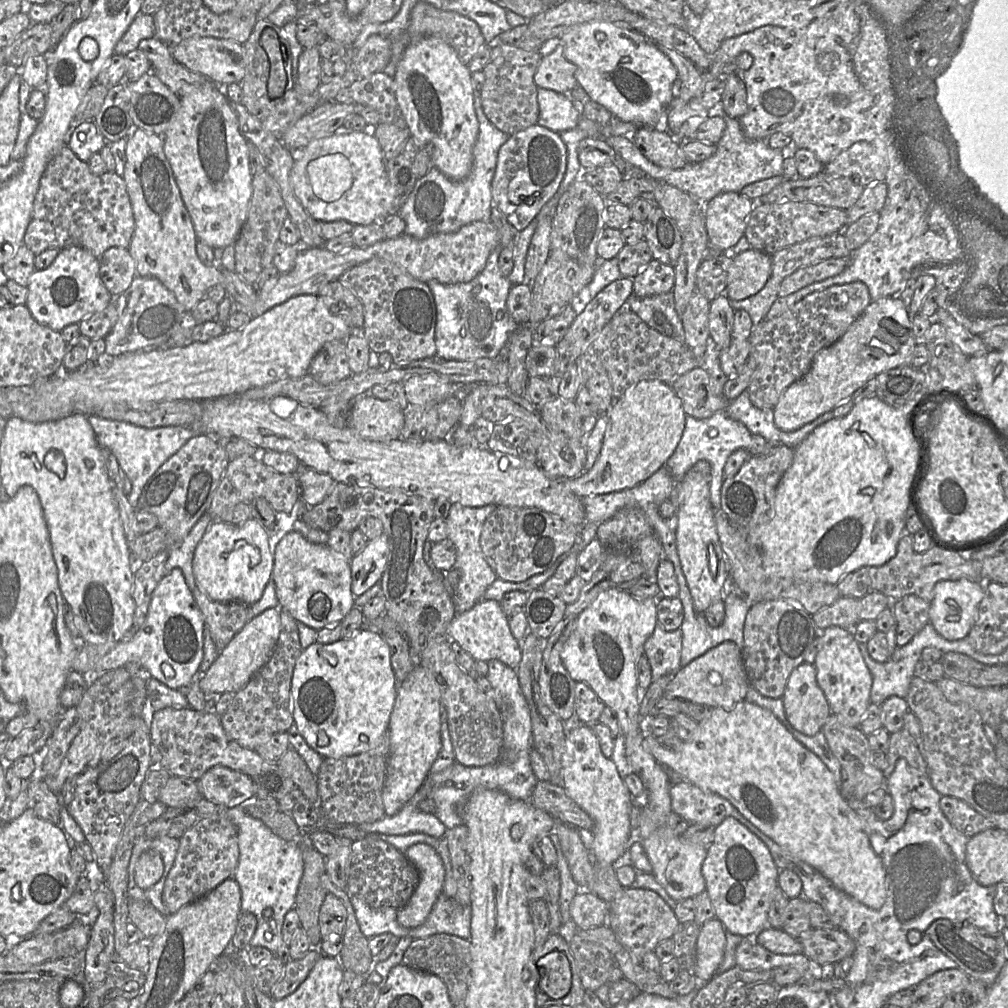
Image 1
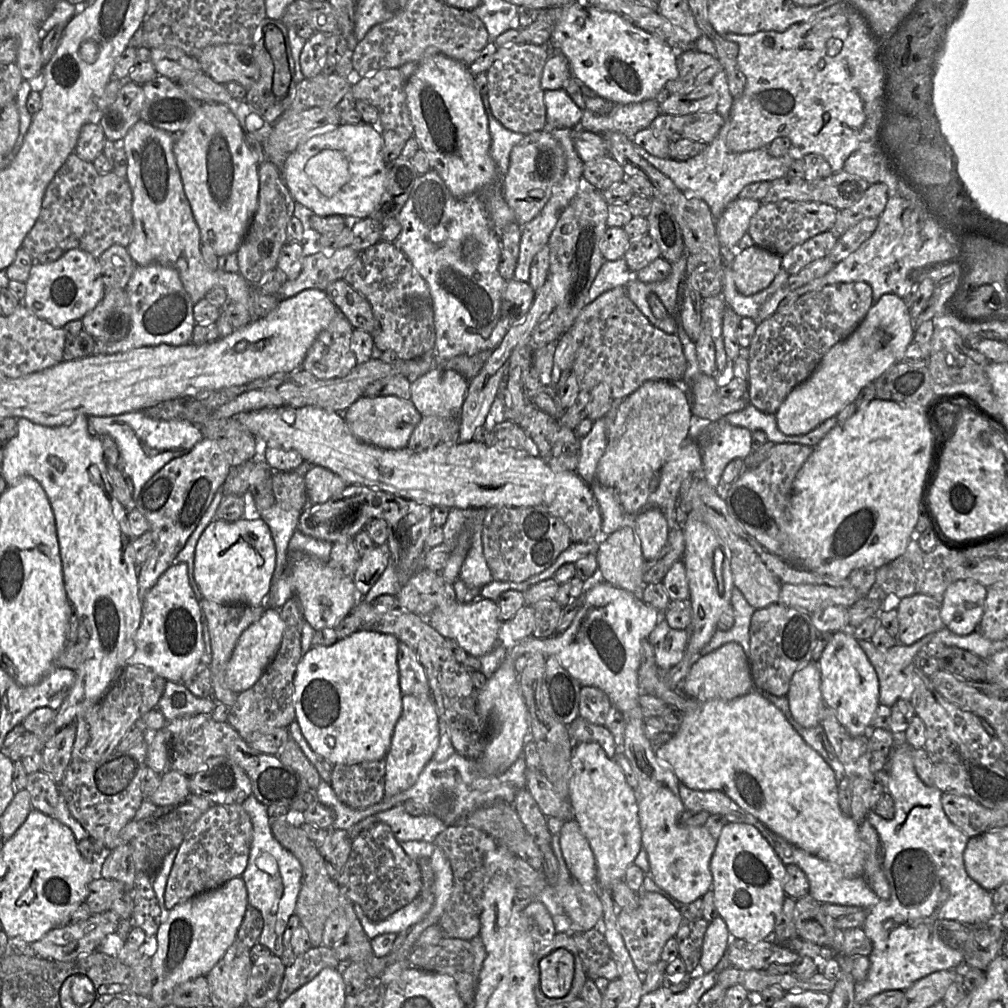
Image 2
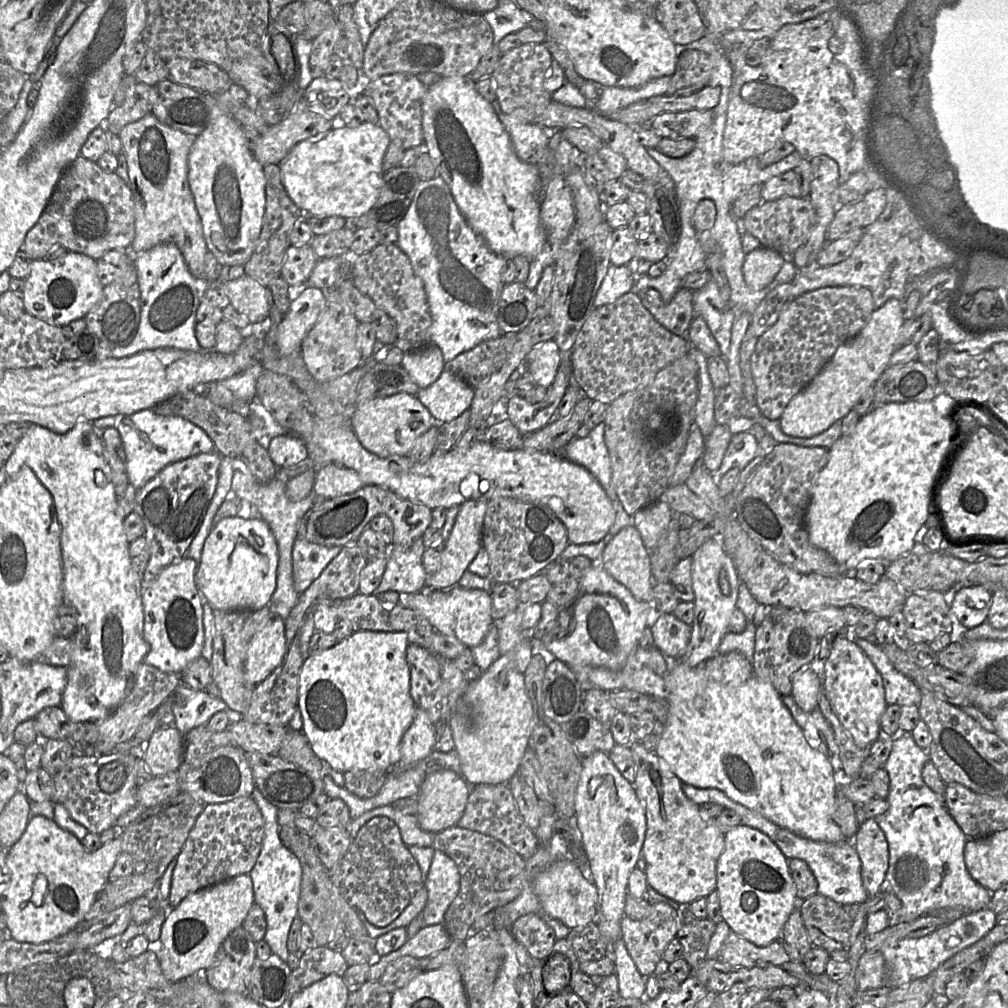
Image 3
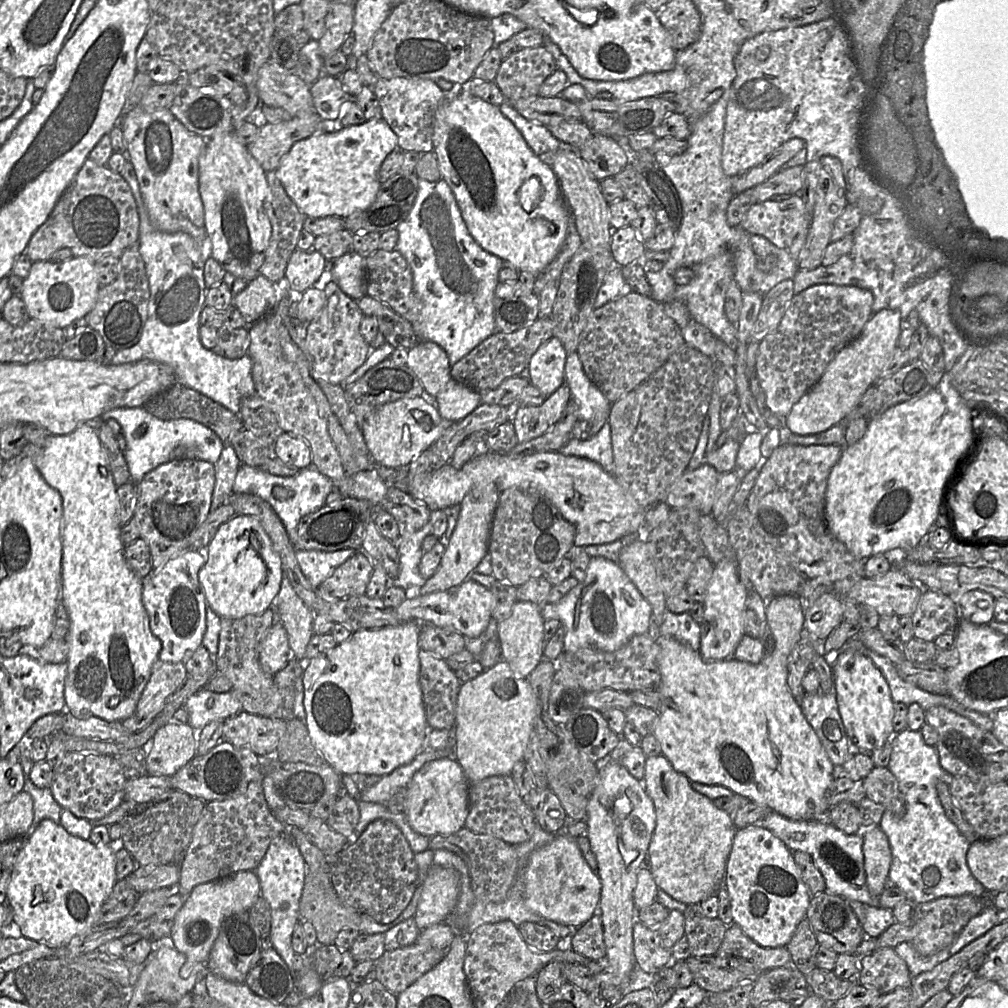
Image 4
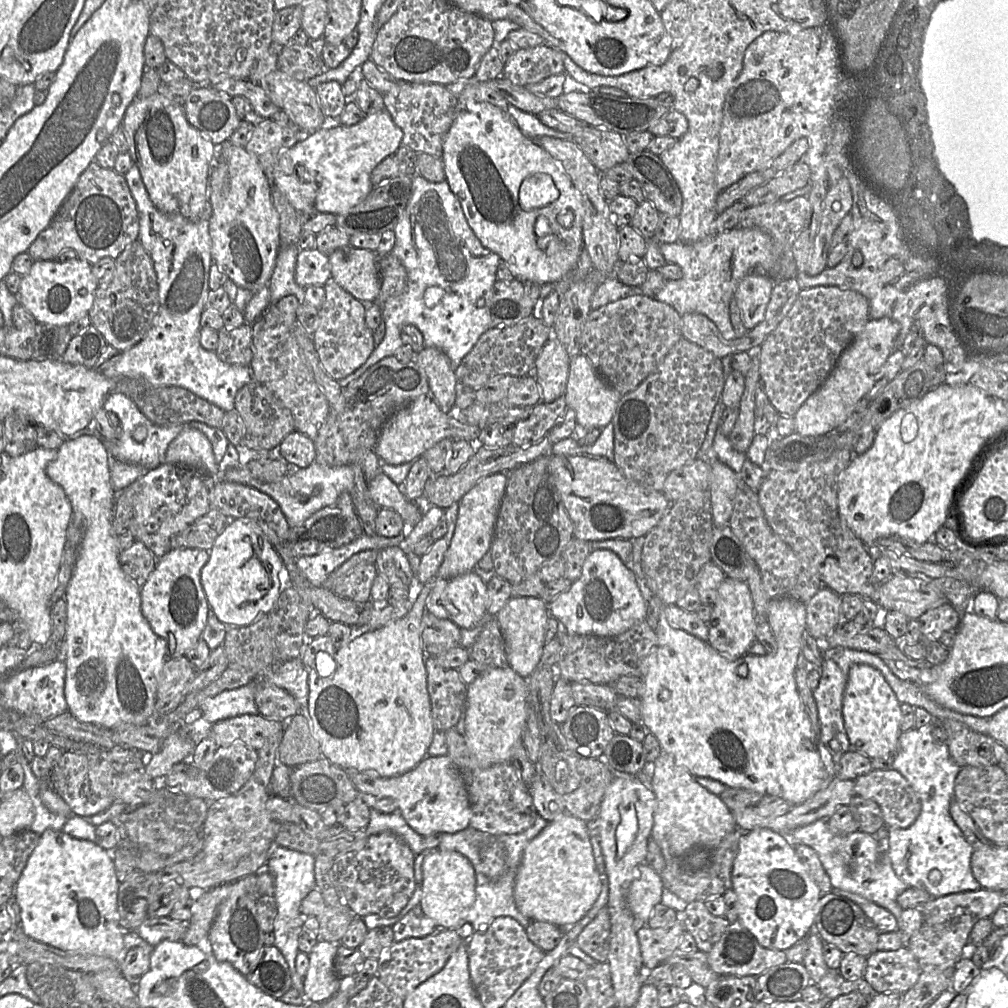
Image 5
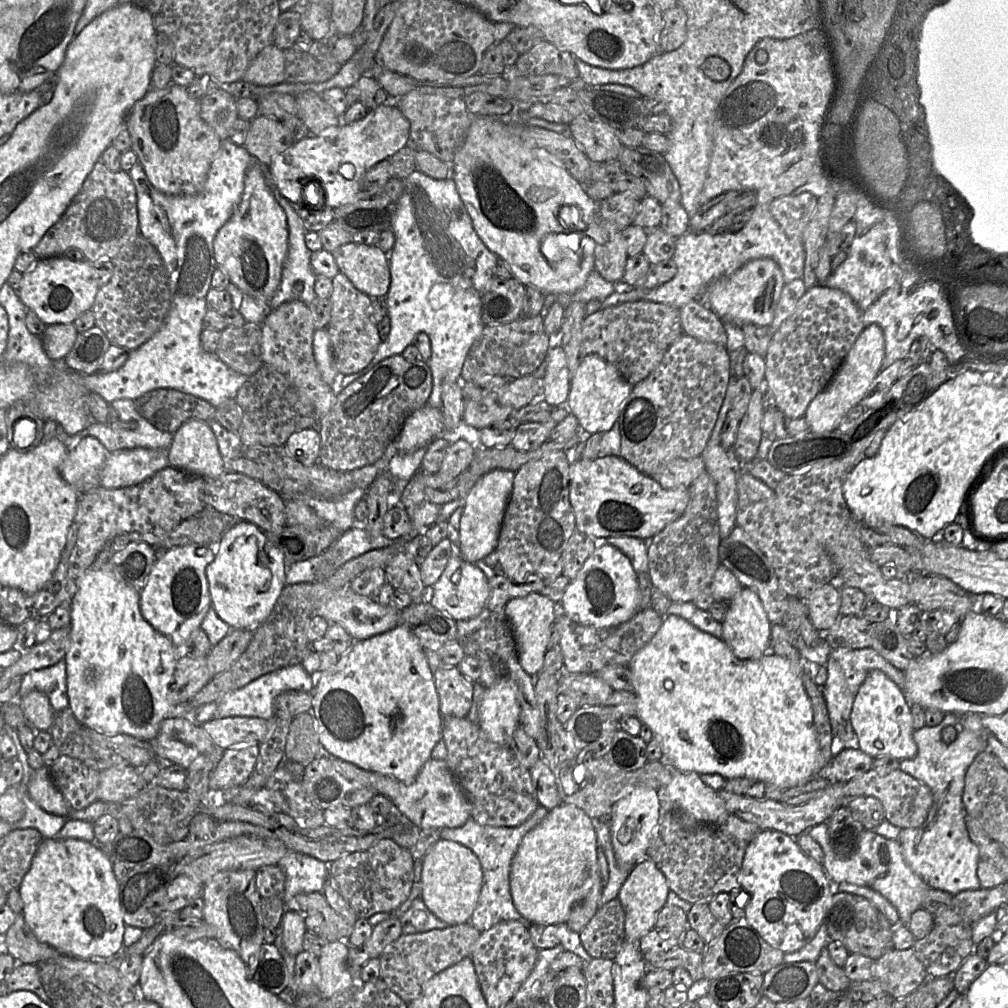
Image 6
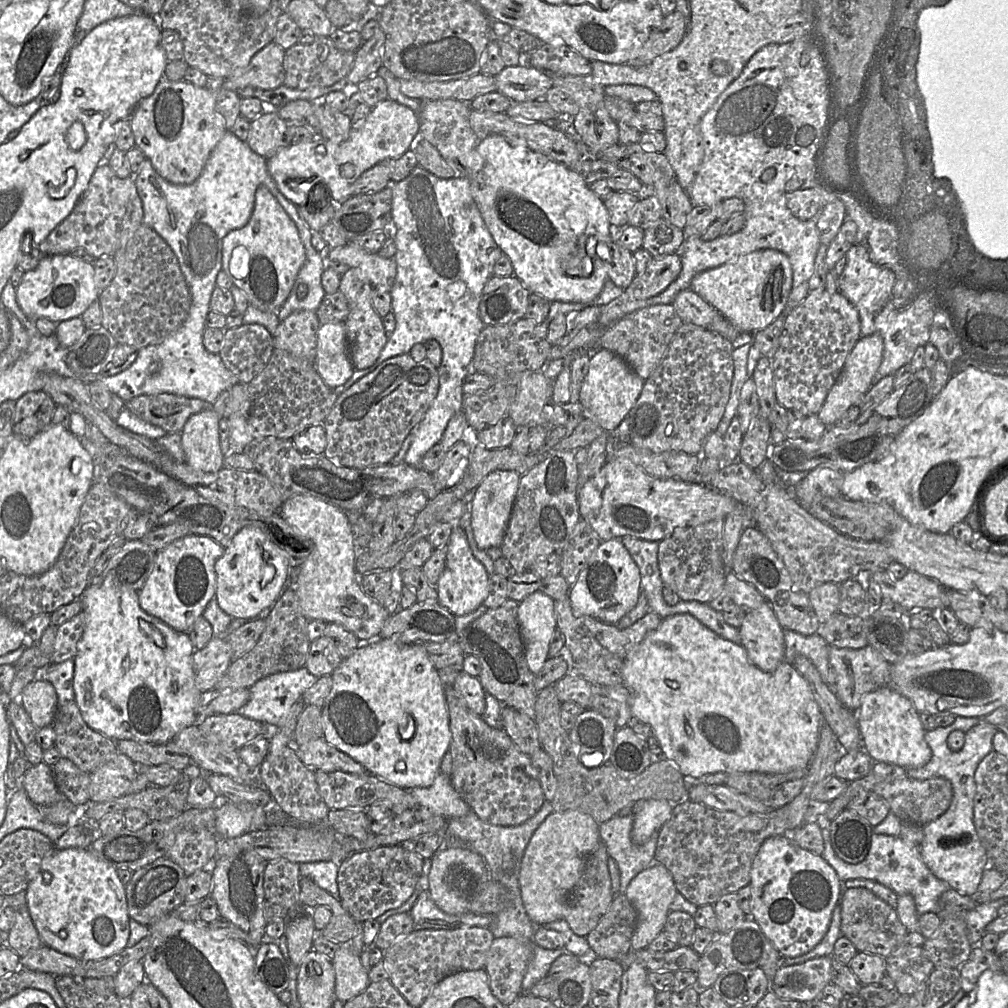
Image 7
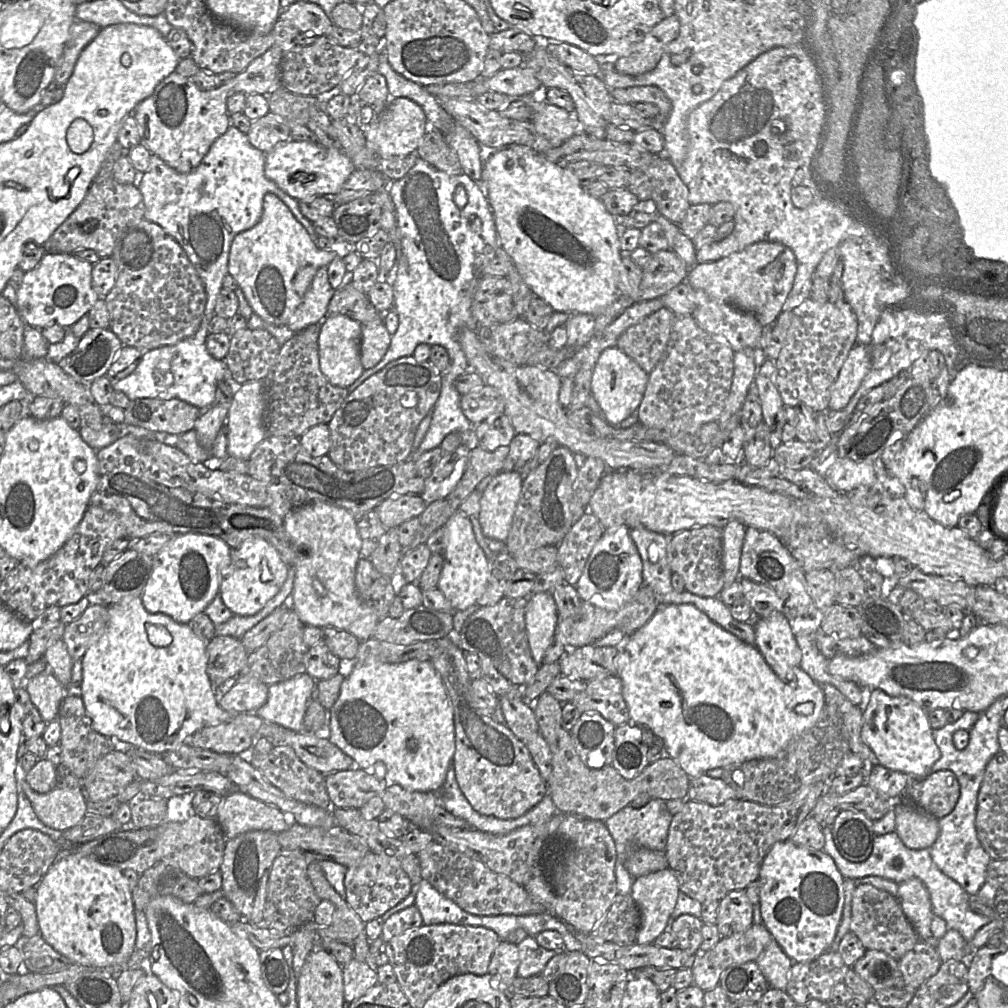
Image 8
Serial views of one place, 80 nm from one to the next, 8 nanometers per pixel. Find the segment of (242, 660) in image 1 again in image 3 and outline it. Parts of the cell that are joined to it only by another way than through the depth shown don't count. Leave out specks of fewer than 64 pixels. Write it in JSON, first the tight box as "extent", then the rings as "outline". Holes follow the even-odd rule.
{"extent":[244,615,286,686],"outline":[[[272,615],[249,642],[244,678],[250,686],[265,680],[283,661],[286,648],[285,620]]]}

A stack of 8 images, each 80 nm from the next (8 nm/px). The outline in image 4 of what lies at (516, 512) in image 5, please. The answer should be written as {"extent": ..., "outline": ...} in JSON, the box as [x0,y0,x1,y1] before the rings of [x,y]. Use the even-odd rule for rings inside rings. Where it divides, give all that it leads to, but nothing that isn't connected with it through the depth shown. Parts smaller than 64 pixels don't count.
{"extent":[488,487,575,586],"outline":[[[511,487],[500,493],[488,542],[492,575],[496,580],[520,586],[532,577],[544,576],[574,545],[575,527],[554,504],[533,490]]]}

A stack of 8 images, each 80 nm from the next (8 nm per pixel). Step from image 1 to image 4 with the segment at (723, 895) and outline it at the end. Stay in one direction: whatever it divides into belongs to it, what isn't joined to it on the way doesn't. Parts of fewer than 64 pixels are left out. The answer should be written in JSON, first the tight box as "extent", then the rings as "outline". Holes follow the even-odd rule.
{"extent":[723,824,812,948],"outline":[[[751,824],[735,832],[726,863],[723,887],[729,894],[733,923],[763,948],[786,947],[798,924],[806,918],[812,896],[801,878],[793,856],[786,844],[765,827]]]}

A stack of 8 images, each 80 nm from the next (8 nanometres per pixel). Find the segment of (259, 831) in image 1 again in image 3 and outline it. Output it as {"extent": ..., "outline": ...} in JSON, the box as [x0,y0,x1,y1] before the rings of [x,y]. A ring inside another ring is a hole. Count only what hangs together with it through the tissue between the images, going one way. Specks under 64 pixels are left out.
{"extent":[249,788,302,962],"outline":[[[256,788],[250,796],[259,807],[264,819],[262,848],[249,872],[253,883],[254,903],[259,904],[266,915],[267,929],[263,940],[269,944],[272,953],[286,962],[290,953],[287,948],[289,929],[298,915],[302,868],[297,856],[279,838],[278,808],[269,803]]]}

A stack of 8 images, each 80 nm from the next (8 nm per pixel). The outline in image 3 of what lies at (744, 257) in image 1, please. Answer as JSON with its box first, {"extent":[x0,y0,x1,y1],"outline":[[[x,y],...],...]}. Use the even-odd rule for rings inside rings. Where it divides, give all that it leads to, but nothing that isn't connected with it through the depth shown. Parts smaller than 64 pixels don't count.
{"extent":[742,247,788,291],"outline":[[[764,247],[746,253],[742,266],[746,285],[755,291],[767,287],[782,268],[786,257],[788,256]]]}

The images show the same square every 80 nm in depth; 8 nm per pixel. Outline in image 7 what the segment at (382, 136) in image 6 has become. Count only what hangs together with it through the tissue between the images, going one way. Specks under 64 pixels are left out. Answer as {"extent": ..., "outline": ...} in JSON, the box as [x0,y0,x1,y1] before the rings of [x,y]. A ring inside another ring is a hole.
{"extent":[267,98,419,206],"outline":[[[387,98],[373,106],[363,124],[352,128],[348,138],[340,144],[334,144],[323,137],[315,137],[309,142],[291,143],[267,159],[267,169],[278,190],[296,206],[306,205],[315,195],[328,196],[335,204],[340,204],[350,197],[350,186],[363,172],[385,160],[400,157],[412,149],[419,127],[416,112]]]}

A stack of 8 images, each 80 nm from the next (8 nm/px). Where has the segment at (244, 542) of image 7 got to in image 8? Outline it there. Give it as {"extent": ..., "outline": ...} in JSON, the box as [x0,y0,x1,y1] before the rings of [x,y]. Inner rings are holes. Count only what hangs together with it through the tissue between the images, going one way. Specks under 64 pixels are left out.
{"extent":[219,538,289,615],"outline":[[[263,538],[248,539],[232,549],[230,564],[221,571],[219,595],[234,615],[255,615],[280,591],[288,570],[289,566],[272,544]]]}

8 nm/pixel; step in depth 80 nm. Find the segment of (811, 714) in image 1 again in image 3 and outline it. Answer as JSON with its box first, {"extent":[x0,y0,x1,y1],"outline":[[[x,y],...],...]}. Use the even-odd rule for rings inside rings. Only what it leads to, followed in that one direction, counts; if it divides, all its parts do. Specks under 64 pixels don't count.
{"extent":[792,666,821,712],"outline":[[[803,666],[793,678],[792,693],[796,704],[806,712],[818,708],[821,678],[810,667]]]}

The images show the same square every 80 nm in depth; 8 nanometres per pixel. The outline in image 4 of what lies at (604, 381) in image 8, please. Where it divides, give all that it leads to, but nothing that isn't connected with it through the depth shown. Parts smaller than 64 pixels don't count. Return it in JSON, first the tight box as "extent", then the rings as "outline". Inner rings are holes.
{"extent":[565,352,611,422],"outline":[[[577,352],[569,353],[565,363],[565,382],[569,386],[571,398],[578,405],[578,419],[589,422],[598,413],[608,412],[611,402],[588,378]]]}

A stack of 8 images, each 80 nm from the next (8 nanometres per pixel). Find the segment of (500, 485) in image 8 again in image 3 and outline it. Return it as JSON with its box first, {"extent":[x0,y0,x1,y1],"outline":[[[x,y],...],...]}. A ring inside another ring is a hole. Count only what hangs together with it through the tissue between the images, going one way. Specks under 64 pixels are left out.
{"extent":[427,499,489,590],"outline":[[[485,499],[468,501],[461,505],[458,518],[445,544],[441,566],[435,574],[429,575],[427,588],[430,590],[447,590],[458,585],[462,575],[467,571],[469,564],[482,547],[483,522],[488,503],[489,500]]]}

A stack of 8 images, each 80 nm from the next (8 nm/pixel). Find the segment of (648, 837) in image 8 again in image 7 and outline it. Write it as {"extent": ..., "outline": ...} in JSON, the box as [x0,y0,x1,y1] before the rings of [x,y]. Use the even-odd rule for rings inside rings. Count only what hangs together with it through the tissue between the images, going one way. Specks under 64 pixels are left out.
{"extent":[599,813,658,894],"outline":[[[628,813],[614,816],[599,824],[601,841],[605,844],[608,855],[618,866],[620,888],[616,894],[625,893],[632,879],[644,869],[654,864],[658,833],[654,833],[644,844],[638,845],[631,840],[633,816]]]}

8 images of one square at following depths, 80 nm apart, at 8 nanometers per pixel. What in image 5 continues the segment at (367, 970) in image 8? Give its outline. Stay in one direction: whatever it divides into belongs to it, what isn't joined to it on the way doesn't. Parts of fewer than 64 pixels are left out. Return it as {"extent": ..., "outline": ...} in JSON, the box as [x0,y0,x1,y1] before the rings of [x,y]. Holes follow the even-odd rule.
{"extent":[304,941,340,1002],"outline":[[[318,941],[309,956],[309,967],[304,977],[304,993],[308,1000],[324,1002],[335,994],[340,978],[334,970],[334,958],[340,942]]]}

